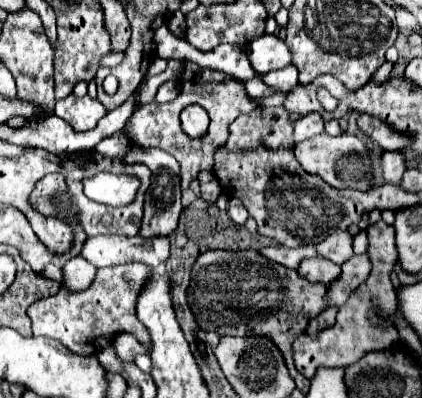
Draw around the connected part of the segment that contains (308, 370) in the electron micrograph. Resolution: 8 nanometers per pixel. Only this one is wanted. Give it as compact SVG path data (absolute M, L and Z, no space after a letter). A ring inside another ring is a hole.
M384 220L368 228L368 240L370 240L370 258L372 258L372 274L368 280L358 286L346 304L340 306L336 324L332 328L324 328L318 332L318 336L312 340L308 334L300 334L292 342L292 354L296 370L304 378L312 378L316 374L318 366L350 366L358 362L366 352L372 350L384 350L398 342L398 330L394 326L394 310L396 310L396 292L390 282L390 270L396 262L396 242L394 242L394 228L388 226ZM374 312L378 314L378 320L374 320Z

